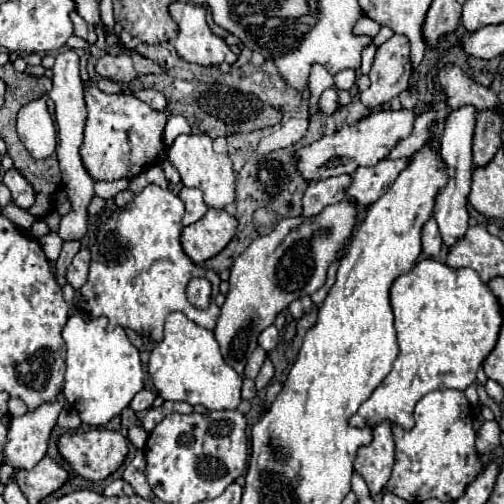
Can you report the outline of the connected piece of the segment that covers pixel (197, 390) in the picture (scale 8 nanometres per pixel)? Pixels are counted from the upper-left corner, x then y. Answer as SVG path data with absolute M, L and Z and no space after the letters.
M171 313L165 319L165 337L161 343L155 345L149 359L149 375L155 383L157 393L165 401L187 401L191 405L205 405L207 409L237 409L241 403L241 385L243 379L235 373L233 367L225 365L219 345L213 339L213 331L199 327L191 319L187 319L183 313Z

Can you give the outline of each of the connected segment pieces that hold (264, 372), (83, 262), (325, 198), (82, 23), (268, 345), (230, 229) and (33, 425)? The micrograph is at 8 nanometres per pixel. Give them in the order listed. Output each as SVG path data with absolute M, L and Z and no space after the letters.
M267 357L267 359L265 359L265 363L263 363L263 367L261 367L261 371L259 371L259 375L257 375L257 379L255 379L257 389L259 389L259 391L261 391L261 389L265 389L265 387L269 385L271 377L273 377L273 363L271 363L271 359Z
M81 247L81 251L73 257L73 263L67 269L67 281L73 285L75 291L79 291L85 285L87 273L89 273L89 249Z
M339 175L339 177L327 177L325 181L311 183L303 197L303 215L315 217L327 205L343 201L347 197L347 187L351 185L351 181L353 181L351 175Z
M71 13L71 21L73 21L73 25L75 25L75 35L77 35L77 37L85 39L87 43L95 43L95 41L97 41L97 39L95 39L95 35L93 35L93 39L91 39L89 23L87 23L83 17L79 17L77 13Z
M269 325L269 327L257 337L257 343L259 343L265 351L273 351L275 345L277 345L277 341L279 341L279 331L277 331L275 325Z
M209 209L197 223L183 227L181 245L183 251L197 265L215 257L233 239L237 219L225 209Z
M59 395L55 403L45 403L39 409L11 421L3 457L15 473L21 469L33 469L45 457L49 435L57 423L57 415L61 413L63 403L63 395Z

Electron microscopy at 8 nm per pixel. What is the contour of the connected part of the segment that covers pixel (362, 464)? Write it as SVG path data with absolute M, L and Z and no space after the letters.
M383 421L373 429L373 441L369 445L363 445L357 451L355 459L355 471L365 479L373 497L381 493L385 483L389 481L393 463L395 443L391 435L391 423Z

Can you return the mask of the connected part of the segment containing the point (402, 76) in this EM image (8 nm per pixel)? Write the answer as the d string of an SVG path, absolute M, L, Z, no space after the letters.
M393 35L385 41L375 55L369 79L371 87L361 93L365 107L377 109L397 97L409 85L409 41L403 35Z

